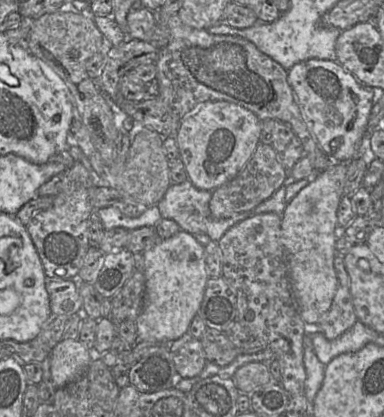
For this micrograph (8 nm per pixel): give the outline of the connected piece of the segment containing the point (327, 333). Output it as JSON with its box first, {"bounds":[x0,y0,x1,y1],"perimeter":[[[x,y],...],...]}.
{"bounds":[317,253,357,340],"perimeter":[[[336,253],[334,268],[337,276],[337,290],[330,309],[317,323],[318,331],[327,340],[338,338],[357,322],[350,291],[350,277],[345,267],[345,257]]]}

